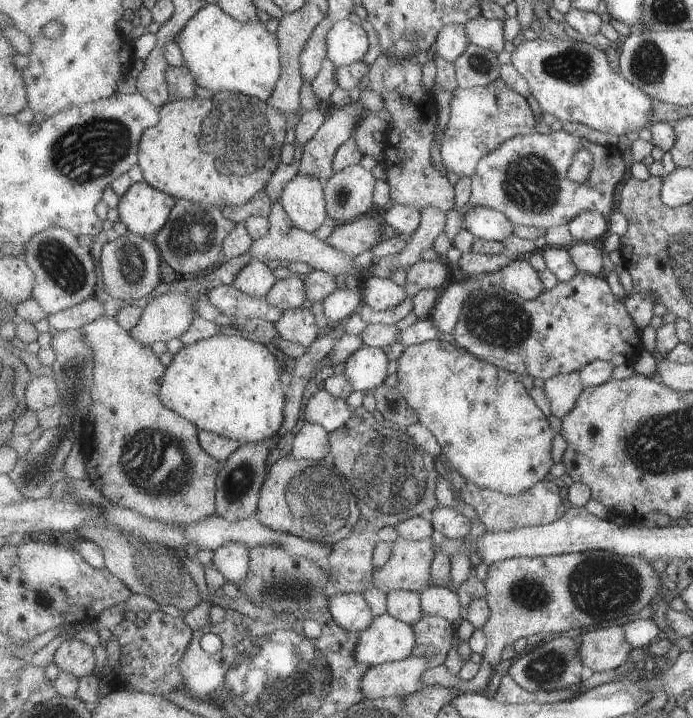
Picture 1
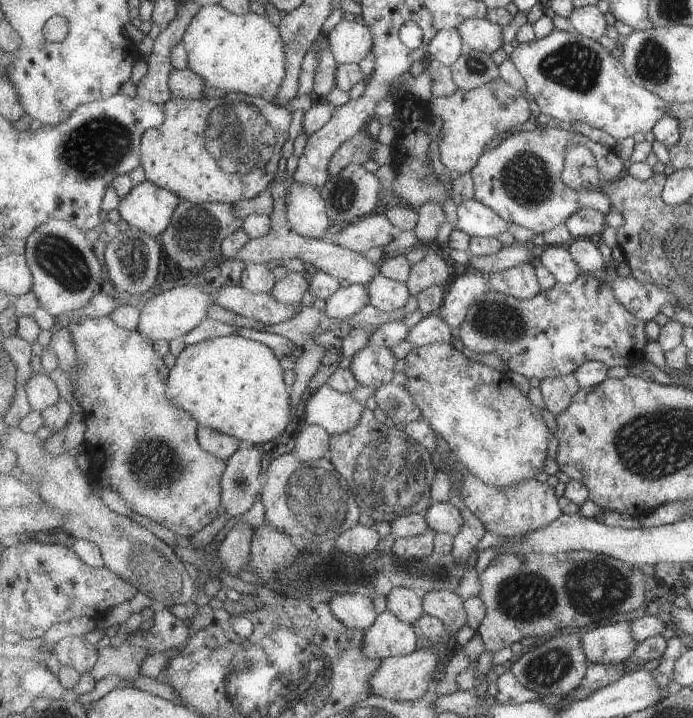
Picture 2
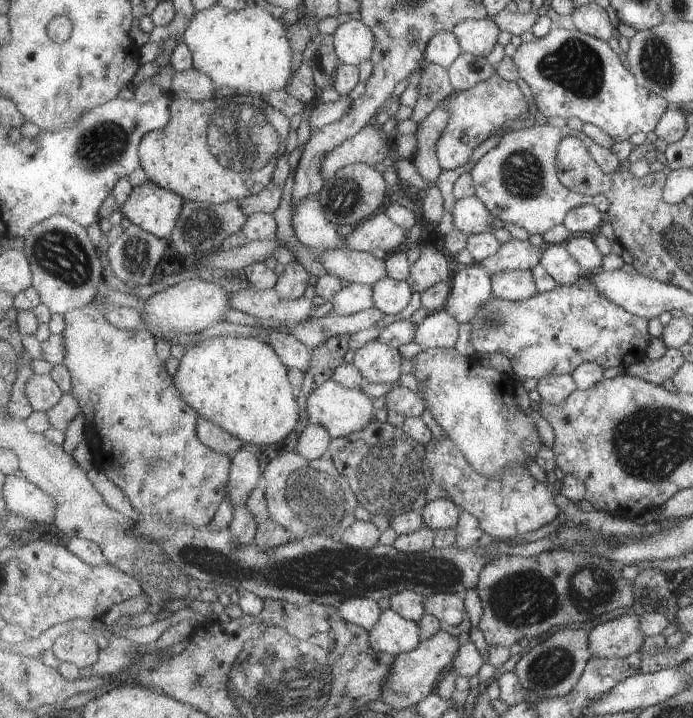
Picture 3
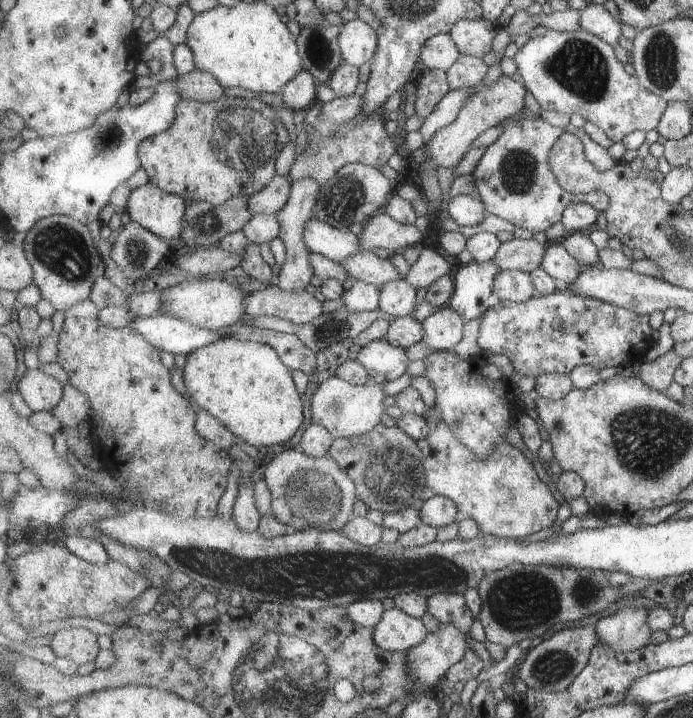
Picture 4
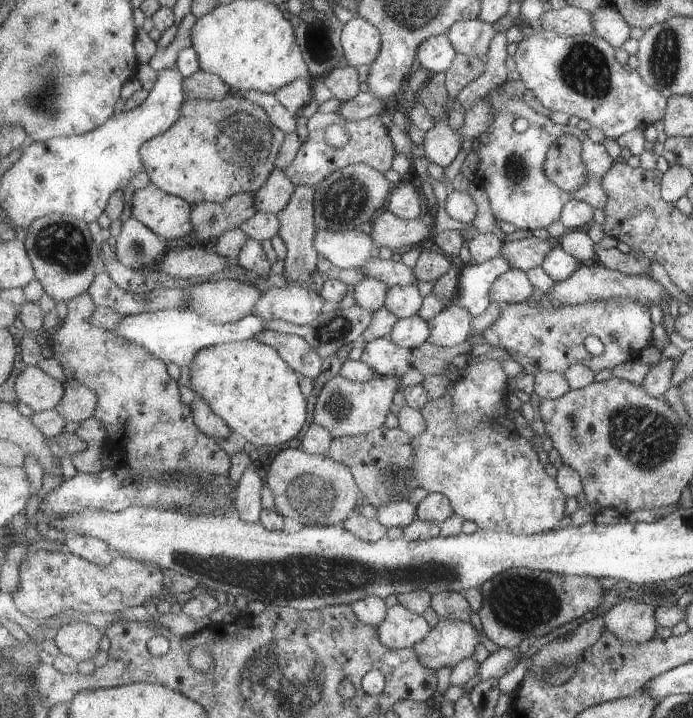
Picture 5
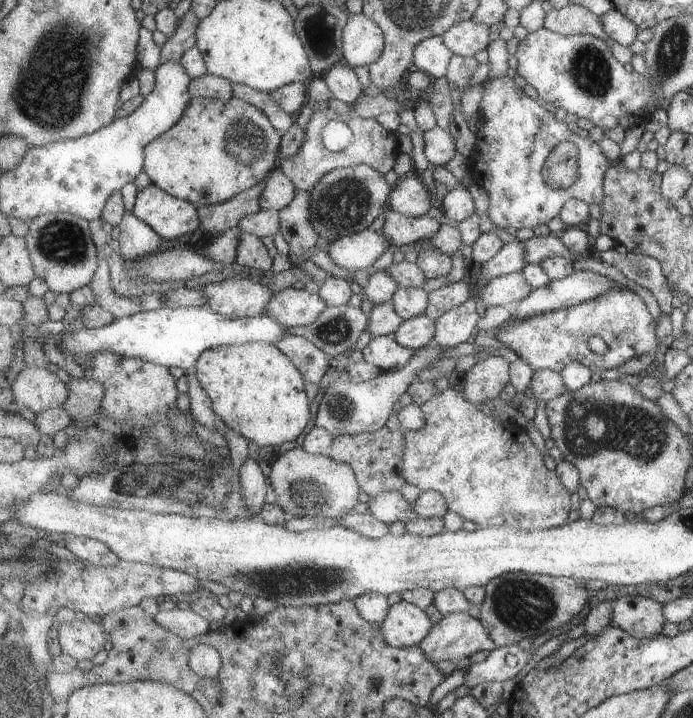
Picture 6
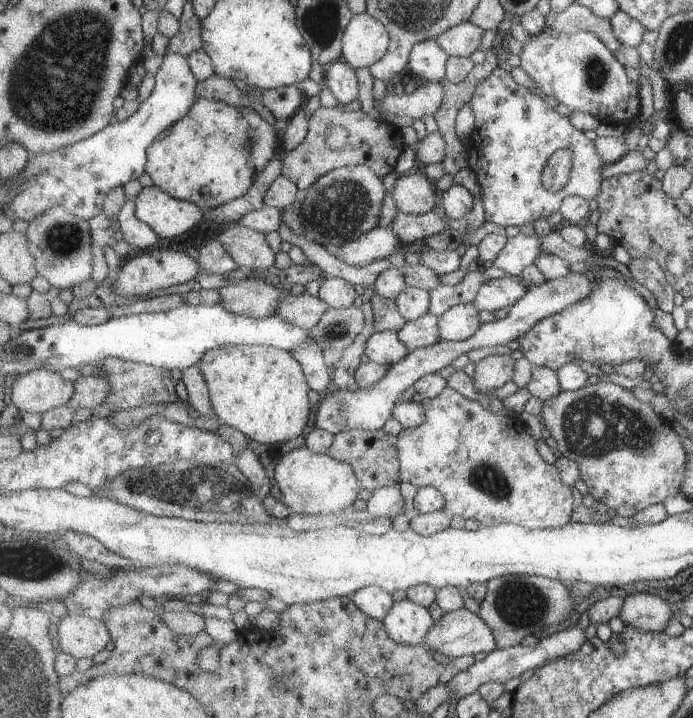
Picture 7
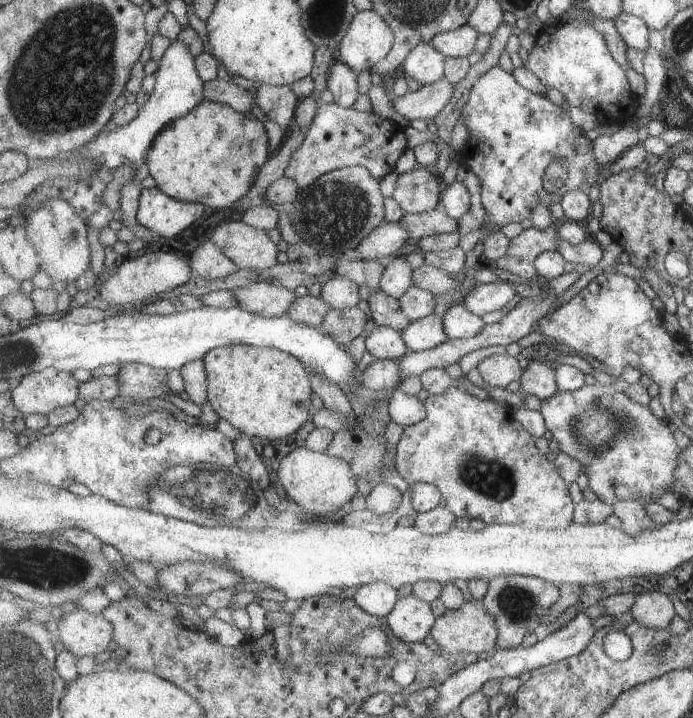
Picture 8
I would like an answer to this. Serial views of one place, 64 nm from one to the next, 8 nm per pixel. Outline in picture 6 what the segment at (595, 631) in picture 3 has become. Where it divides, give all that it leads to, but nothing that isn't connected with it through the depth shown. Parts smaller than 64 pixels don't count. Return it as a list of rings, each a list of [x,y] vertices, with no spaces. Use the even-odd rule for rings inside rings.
[[[625,596],[612,601],[611,625],[632,634],[635,638],[661,635],[665,621],[664,606],[655,599]]]

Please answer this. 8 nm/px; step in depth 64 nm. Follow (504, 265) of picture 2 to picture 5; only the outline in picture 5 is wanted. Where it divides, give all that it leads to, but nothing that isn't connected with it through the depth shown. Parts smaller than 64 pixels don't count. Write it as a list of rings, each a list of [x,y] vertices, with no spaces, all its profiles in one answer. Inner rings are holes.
[[[527,237],[516,241],[506,241],[501,249],[503,255],[513,269],[527,272],[535,267],[541,267],[547,255],[559,245],[555,240],[537,237]]]

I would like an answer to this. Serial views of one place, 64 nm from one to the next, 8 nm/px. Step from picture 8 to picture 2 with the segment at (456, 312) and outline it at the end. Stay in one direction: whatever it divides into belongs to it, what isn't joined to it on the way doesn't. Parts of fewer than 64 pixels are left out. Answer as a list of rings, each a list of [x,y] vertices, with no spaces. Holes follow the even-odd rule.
[[[439,313],[422,318],[414,327],[410,328],[406,336],[407,342],[415,347],[450,343],[451,338],[454,338],[453,329],[440,318]]]

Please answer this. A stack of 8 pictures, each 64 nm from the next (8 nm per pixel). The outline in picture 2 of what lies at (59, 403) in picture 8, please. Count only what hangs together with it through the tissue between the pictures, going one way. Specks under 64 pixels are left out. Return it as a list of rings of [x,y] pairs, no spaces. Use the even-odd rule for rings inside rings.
[[[33,374],[26,382],[25,391],[33,411],[42,412],[62,399],[57,384],[49,378],[48,374]]]

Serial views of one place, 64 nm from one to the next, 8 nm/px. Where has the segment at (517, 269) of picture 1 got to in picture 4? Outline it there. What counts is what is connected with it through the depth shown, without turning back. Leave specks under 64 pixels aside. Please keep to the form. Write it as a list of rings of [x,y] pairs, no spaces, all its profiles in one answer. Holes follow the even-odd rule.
[[[501,271],[494,280],[494,292],[497,300],[527,302],[537,296],[536,284],[532,273],[525,271]]]

